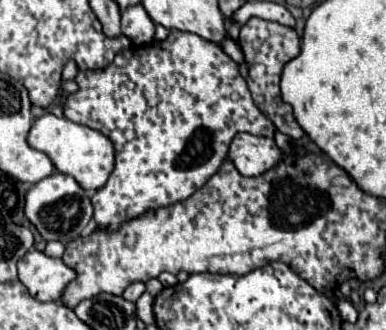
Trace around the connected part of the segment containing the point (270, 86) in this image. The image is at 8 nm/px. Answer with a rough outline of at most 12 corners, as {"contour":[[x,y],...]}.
{"contour":[[251,18],[239,34],[255,104],[279,132],[303,128],[283,102],[283,66],[299,56],[293,28]]}

